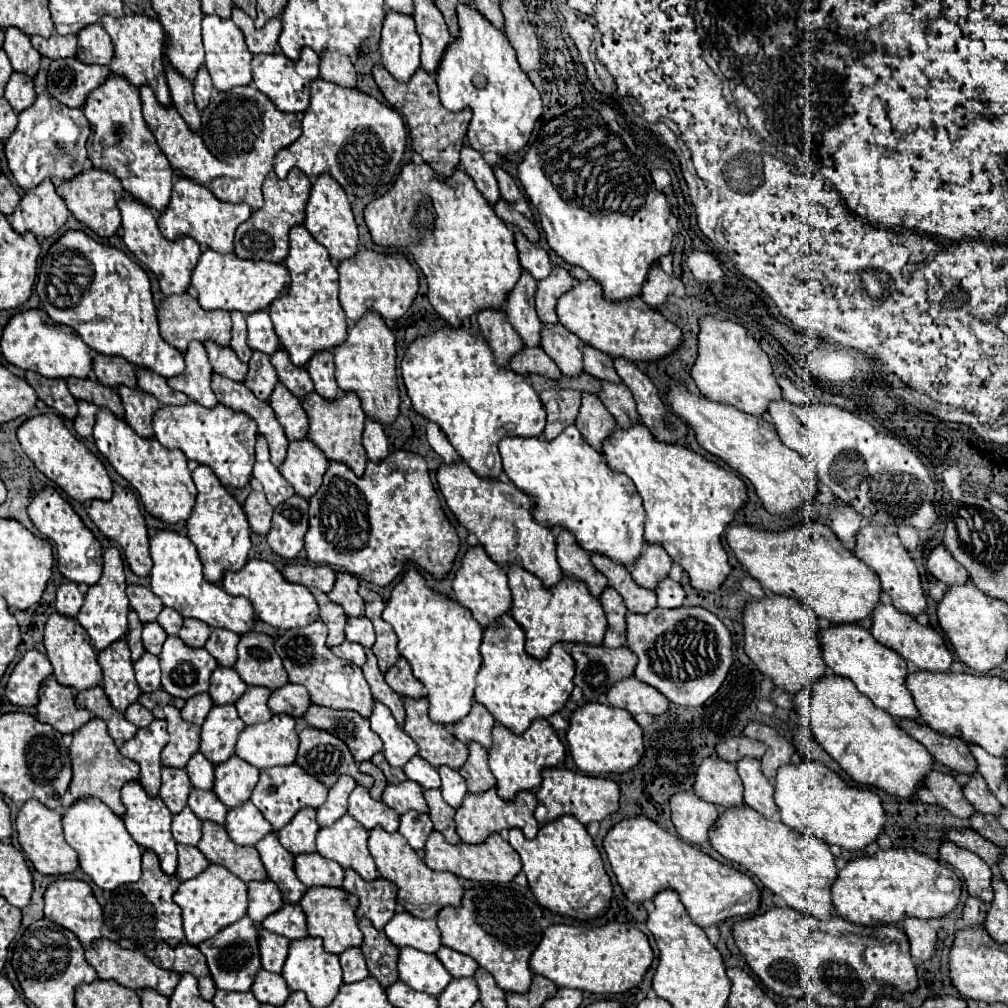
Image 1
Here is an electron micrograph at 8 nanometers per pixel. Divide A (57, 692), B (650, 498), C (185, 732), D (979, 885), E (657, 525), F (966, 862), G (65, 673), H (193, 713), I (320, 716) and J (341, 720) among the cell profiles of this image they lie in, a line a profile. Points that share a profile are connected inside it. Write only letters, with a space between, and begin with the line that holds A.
A
B E
C
D F
G
H
I J

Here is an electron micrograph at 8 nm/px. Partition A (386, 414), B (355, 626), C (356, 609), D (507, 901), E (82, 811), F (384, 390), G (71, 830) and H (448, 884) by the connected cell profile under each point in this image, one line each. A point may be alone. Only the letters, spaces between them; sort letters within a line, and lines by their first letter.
A F
B
C
D
E G
H

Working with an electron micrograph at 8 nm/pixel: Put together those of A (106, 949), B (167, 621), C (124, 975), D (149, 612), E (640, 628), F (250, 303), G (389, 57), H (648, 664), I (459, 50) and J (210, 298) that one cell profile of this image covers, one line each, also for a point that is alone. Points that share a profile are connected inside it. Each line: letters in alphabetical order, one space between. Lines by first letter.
A C
B
D
E H
F J
G
I

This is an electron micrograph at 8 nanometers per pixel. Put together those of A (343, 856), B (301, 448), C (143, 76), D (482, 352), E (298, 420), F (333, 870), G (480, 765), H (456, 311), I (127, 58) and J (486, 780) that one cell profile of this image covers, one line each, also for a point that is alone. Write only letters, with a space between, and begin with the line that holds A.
A
B
C I
D
E
F
G J
H

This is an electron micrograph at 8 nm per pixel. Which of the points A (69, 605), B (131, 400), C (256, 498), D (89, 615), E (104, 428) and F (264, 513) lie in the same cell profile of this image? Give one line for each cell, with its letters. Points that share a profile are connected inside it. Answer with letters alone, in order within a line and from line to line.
A
B
C F
D
E

